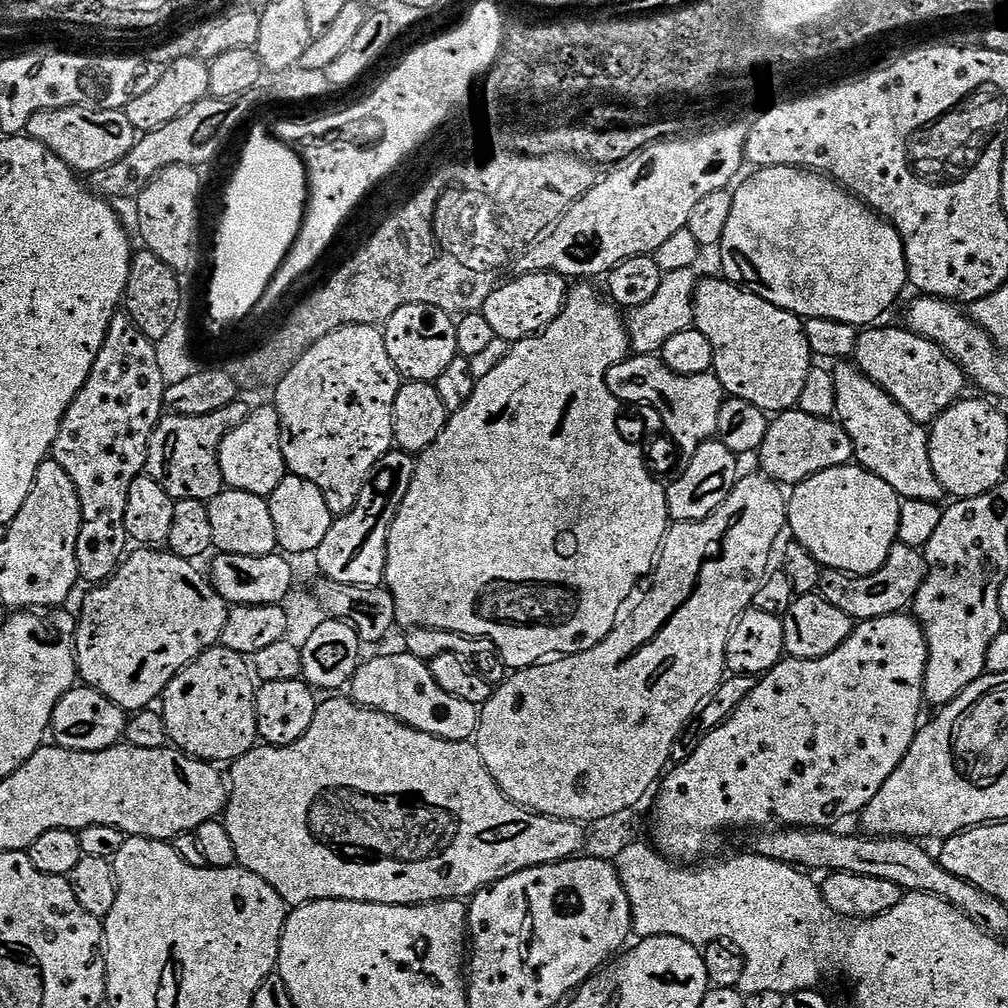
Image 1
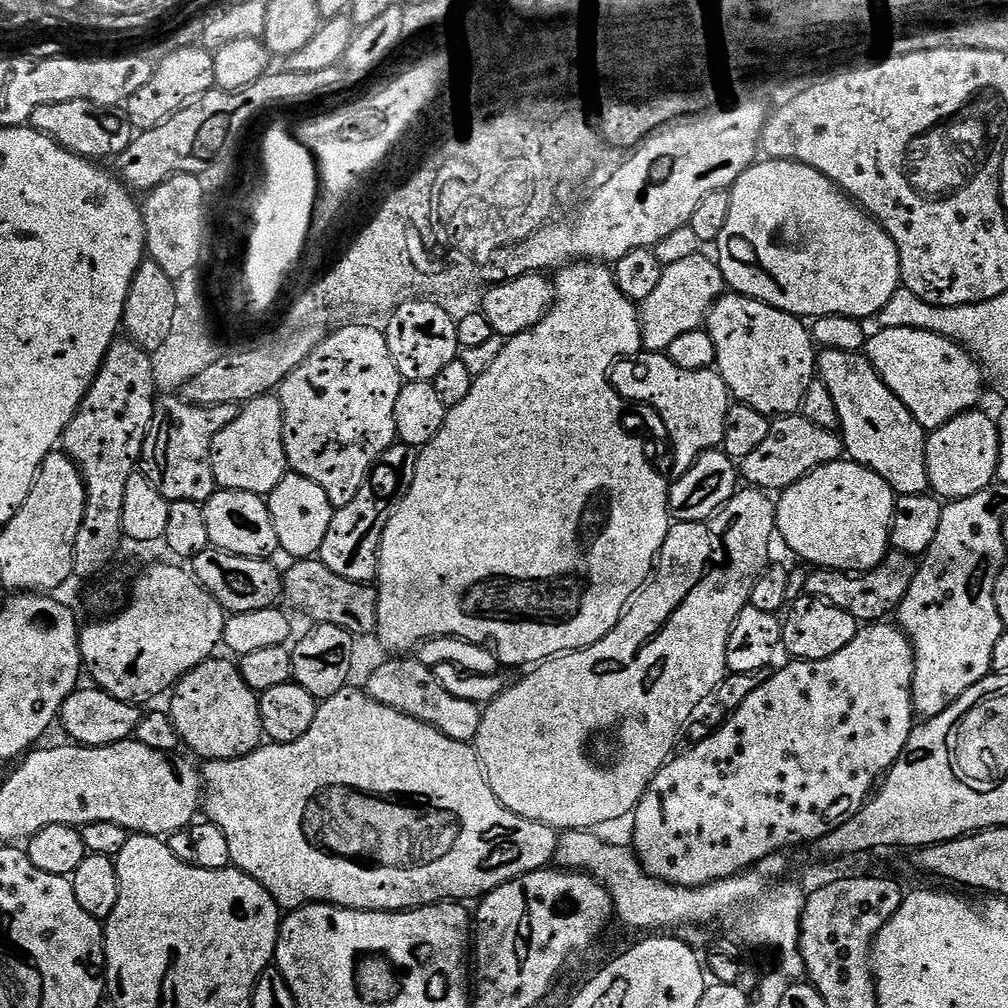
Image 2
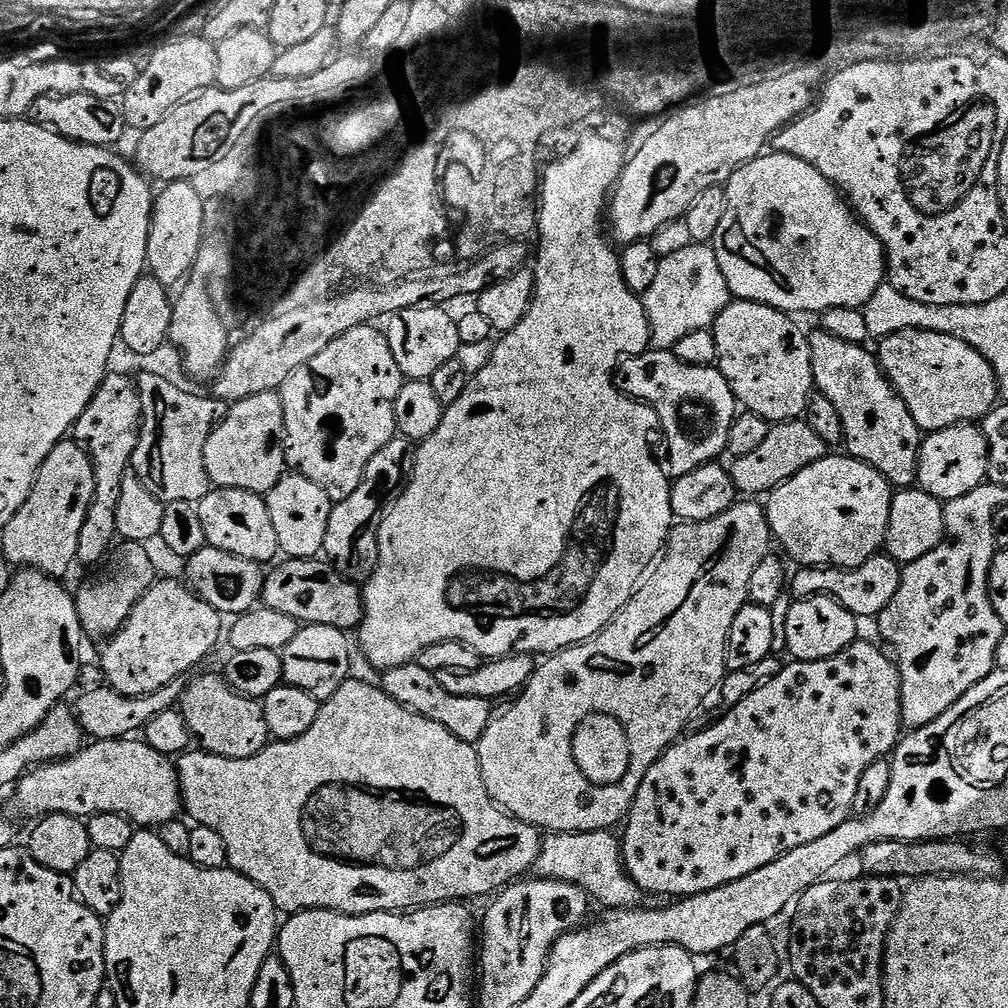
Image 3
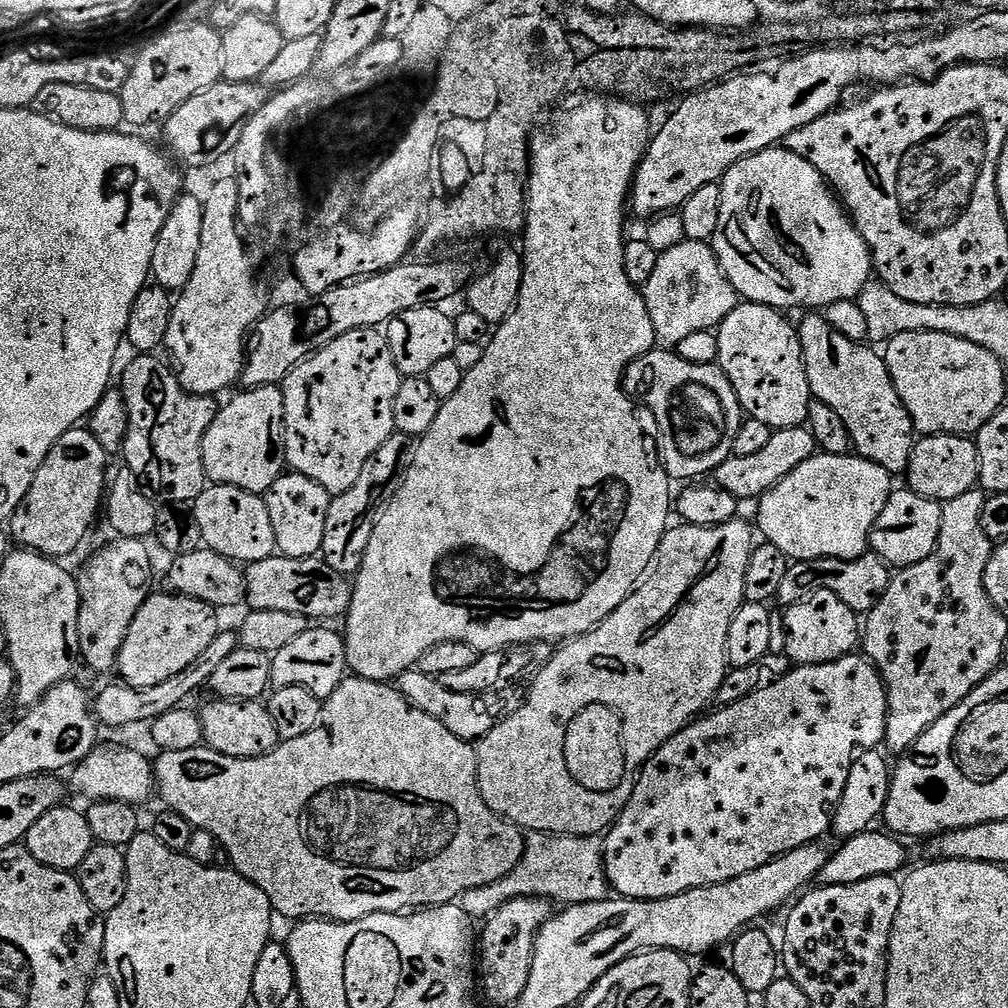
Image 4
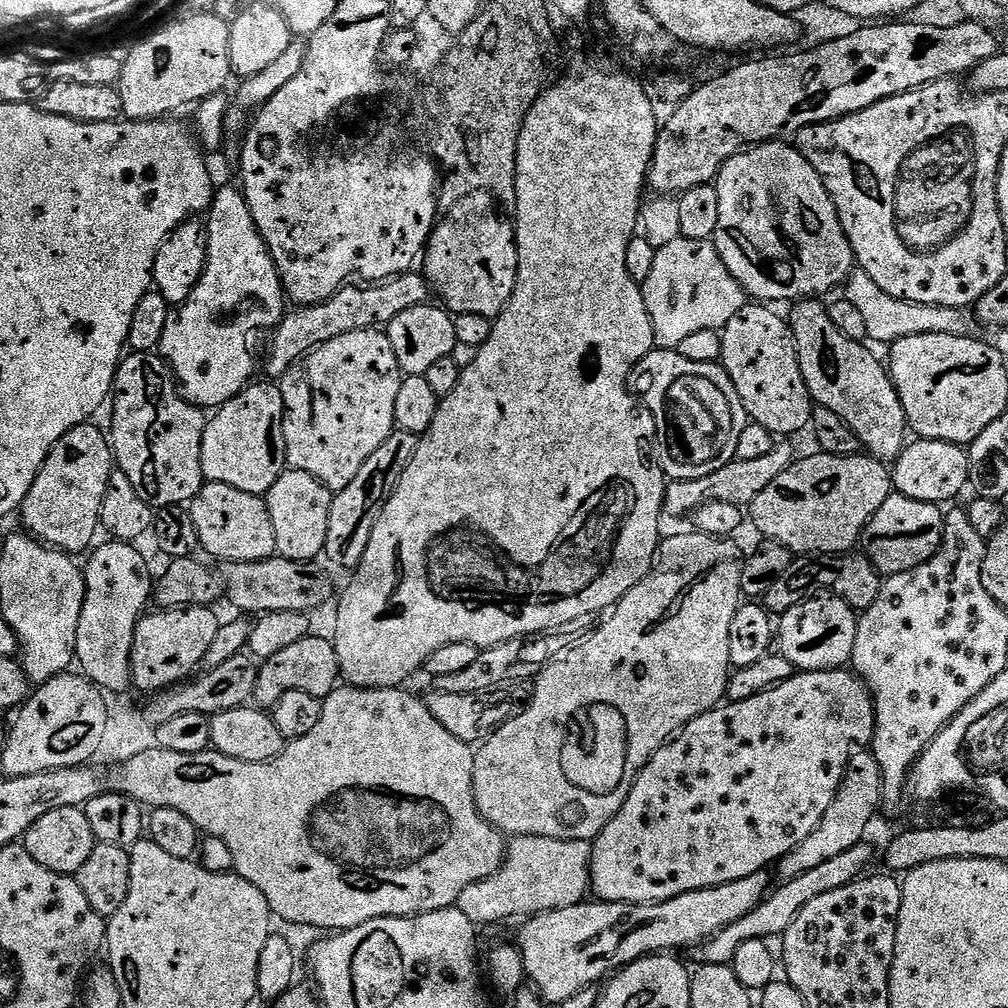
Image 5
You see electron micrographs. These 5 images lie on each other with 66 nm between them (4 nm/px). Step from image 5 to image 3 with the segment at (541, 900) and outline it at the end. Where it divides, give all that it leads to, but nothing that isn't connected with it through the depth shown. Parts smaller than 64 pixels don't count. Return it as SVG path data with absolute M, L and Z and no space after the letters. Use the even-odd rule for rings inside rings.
M612 830L602 832L549 832L540 841L540 853L536 859L534 872L537 877L545 880L566 882L581 888L593 901L601 905L601 909L635 908L641 903L642 893L639 886L628 876L620 854L620 840Z

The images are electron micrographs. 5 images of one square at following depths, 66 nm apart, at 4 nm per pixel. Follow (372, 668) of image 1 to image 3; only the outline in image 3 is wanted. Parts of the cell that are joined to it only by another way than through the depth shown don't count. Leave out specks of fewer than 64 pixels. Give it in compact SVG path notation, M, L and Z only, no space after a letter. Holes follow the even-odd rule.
M416 663L403 664L397 668L389 668L383 673L382 687L394 702L406 706L411 712L422 714L450 730L458 738L462 738L467 744L475 744L482 738L486 726L494 719L493 701L486 698L466 698L458 694L450 694L438 682L435 672L422 670L422 666Z

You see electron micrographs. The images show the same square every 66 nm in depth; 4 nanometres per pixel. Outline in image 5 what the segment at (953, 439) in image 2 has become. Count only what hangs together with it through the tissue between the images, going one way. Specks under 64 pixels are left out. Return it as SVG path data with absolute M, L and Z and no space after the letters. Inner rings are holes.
M913 439L911 443L901 450L899 458L894 461L891 473L892 487L899 495L914 498L918 502L930 502L941 506L947 505L947 500L954 499L963 488L967 489L970 484L967 451L961 445L942 442L941 440Z

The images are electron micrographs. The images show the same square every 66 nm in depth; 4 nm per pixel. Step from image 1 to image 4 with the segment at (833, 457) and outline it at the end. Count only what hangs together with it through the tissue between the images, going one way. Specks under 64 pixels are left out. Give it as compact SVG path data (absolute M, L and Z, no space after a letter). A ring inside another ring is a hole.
M807 427L799 428L777 428L772 433L770 442L762 450L755 454L745 456L729 456L722 466L718 466L714 473L714 483L717 488L734 494L737 501L752 500L759 501L761 496L767 494L786 474L790 474L802 462L806 462L811 456L817 455L818 449L814 438L808 433Z

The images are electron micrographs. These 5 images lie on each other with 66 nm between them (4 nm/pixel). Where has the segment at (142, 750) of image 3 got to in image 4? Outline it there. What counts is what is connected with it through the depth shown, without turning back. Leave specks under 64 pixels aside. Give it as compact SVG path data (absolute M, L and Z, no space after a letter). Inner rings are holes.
M119 743L97 746L93 748L85 760L81 760L75 768L71 769L70 776L72 776L72 784L70 780L70 788L77 792L80 796L85 796L85 801L95 802L97 800L117 800L123 804L130 804L133 806L141 806L147 802L151 796L154 796L154 789L156 788L156 778L154 775L154 764L149 757L136 753L134 750L121 746Z

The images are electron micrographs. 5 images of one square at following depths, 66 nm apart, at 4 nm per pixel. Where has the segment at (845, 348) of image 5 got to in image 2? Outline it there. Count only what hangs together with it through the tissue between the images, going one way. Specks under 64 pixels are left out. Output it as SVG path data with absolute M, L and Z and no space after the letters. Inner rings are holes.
M823 349L816 357L818 379L838 406L839 433L847 459L866 466L892 487L897 497L922 496L929 491L926 470L926 429L886 386L867 355Z

